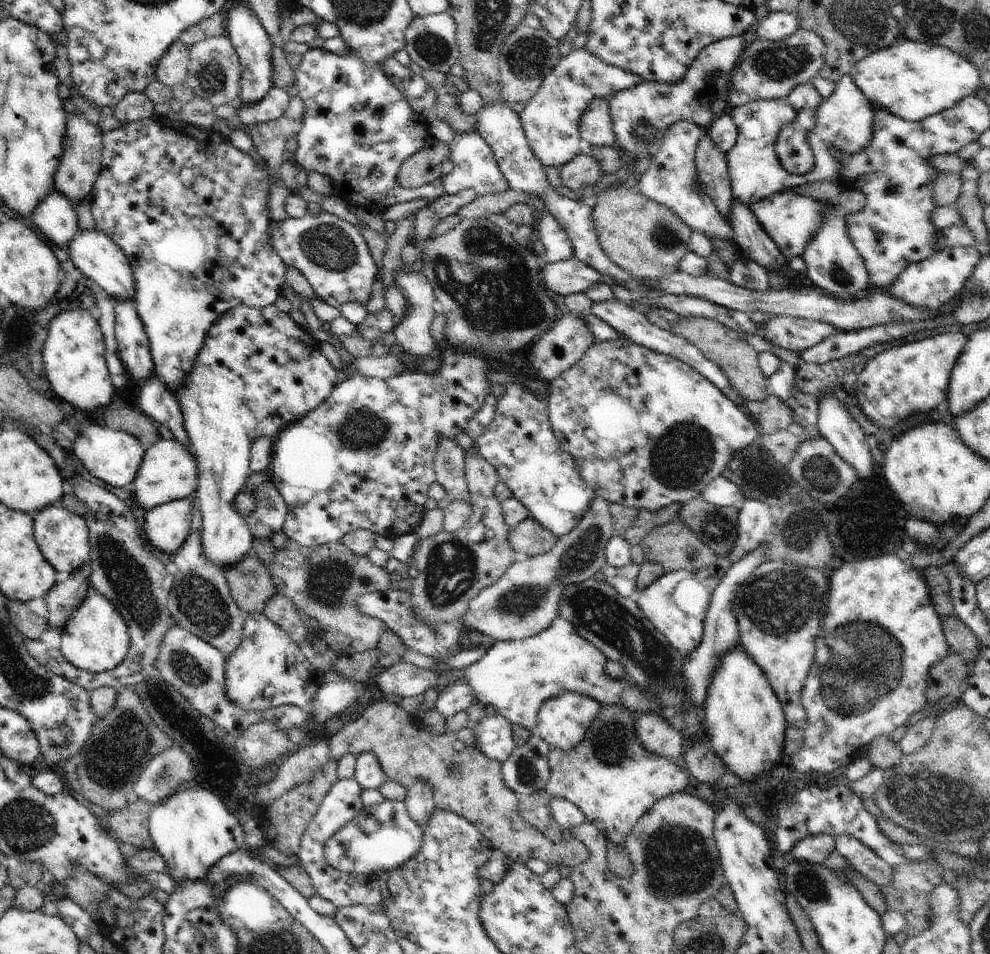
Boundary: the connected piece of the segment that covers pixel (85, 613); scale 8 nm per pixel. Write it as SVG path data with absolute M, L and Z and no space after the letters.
M94 588L78 605L62 630L60 652L76 668L103 673L114 670L126 658L130 646L128 624L114 605Z

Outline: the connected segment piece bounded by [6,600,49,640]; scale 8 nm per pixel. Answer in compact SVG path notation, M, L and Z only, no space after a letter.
M8 601L6 610L10 622L22 632L25 640L40 640L42 633L48 629L48 620L30 611L28 603Z

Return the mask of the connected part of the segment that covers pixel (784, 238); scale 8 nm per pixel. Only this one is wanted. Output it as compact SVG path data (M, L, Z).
M789 191L769 196L756 204L749 205L750 210L756 216L758 224L764 232L776 243L782 252L782 256L790 261L794 256L802 256L806 250L806 244L812 240L814 232L818 232L822 224L822 214L826 212L826 206L822 201Z

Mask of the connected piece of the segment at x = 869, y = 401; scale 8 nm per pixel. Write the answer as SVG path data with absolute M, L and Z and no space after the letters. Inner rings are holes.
M941 333L918 342L902 344L884 349L882 354L874 356L858 376L858 398L862 412L876 426L896 426L904 418L912 418L922 412L936 410L936 406L947 400L950 373L968 337L961 333Z

